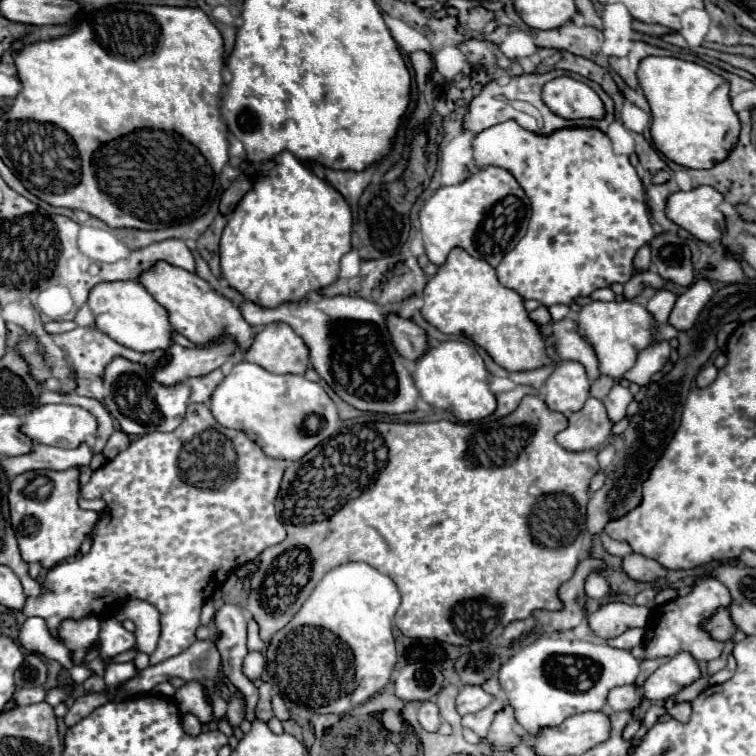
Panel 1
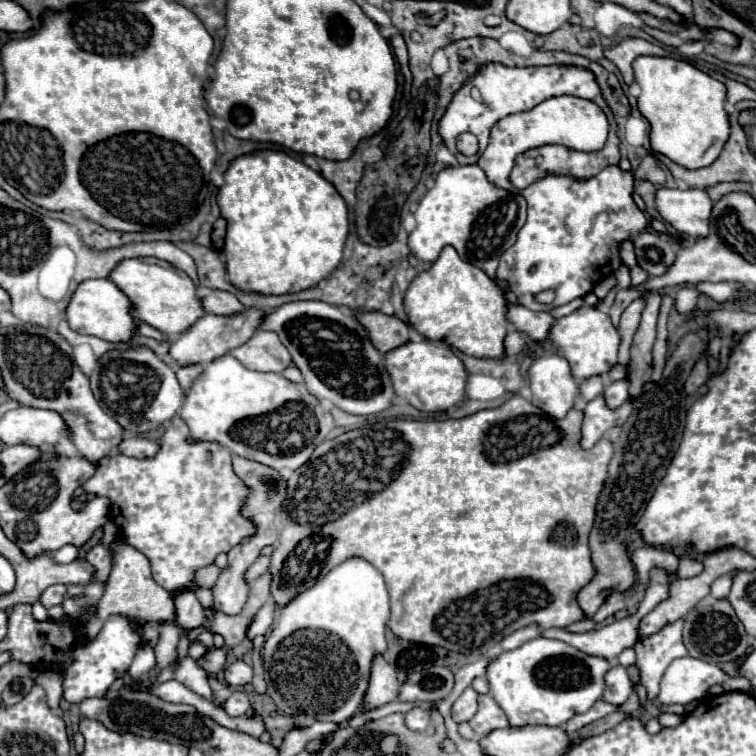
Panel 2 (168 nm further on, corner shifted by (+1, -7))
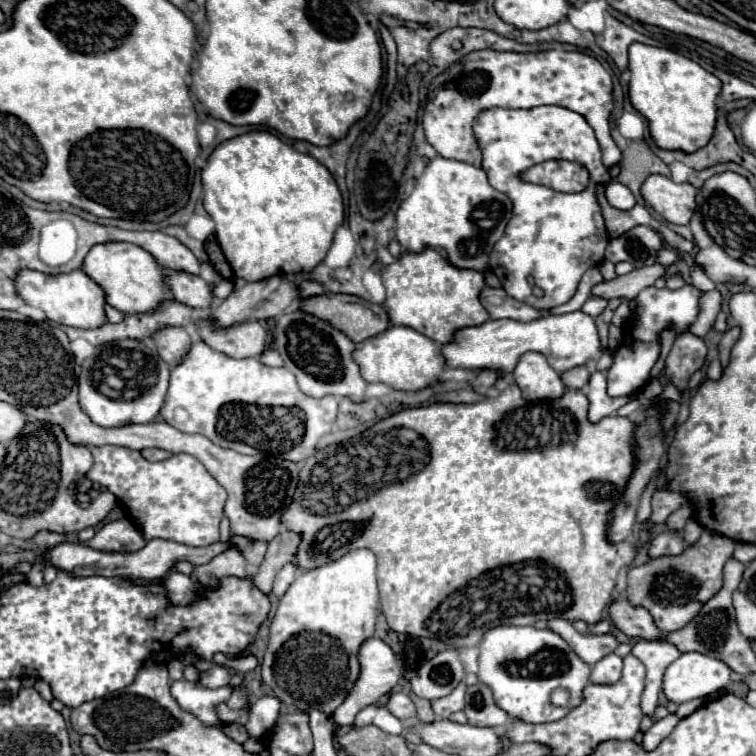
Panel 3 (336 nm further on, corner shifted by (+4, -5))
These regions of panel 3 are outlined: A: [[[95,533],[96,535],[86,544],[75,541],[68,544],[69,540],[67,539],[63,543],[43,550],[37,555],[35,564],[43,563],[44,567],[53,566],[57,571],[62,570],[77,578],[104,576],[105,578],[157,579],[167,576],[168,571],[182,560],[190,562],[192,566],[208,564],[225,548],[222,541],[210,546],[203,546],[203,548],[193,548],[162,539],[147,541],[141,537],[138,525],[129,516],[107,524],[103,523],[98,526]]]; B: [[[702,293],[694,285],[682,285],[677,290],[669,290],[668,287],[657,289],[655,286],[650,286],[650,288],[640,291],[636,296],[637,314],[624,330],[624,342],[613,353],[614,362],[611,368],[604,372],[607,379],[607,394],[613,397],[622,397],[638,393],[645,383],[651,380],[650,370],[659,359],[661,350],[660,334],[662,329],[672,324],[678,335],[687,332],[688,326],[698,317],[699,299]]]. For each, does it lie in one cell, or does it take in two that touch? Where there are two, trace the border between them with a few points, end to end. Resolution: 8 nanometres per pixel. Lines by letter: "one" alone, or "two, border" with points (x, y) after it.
A: two, border (147, 542), (139, 549), (130, 552), (103, 551), (90, 547), (86, 543)
B: one

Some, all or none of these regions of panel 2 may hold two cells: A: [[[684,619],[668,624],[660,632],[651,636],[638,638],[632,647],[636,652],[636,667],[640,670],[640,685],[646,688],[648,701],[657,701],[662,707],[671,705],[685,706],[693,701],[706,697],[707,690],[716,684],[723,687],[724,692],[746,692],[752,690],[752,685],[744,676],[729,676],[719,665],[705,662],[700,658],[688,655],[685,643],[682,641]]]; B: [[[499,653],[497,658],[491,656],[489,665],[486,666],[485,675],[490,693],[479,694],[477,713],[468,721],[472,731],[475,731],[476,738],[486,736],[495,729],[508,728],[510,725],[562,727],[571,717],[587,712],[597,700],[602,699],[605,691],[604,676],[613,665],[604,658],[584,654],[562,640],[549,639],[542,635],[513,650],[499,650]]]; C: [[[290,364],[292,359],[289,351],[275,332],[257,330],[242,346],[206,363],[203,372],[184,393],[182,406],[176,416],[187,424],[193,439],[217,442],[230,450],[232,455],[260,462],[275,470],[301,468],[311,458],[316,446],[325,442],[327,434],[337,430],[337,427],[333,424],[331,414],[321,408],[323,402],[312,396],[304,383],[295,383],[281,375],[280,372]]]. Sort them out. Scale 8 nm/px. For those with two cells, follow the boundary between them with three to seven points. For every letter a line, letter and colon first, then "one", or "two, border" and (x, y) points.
A: two, border (687, 655), (675, 658), (664, 670), (658, 685), (657, 700)
B: two, border (490, 692), (490, 695), (505, 714), (509, 725)
C: two, border (228, 353), (250, 369), (279, 373)

